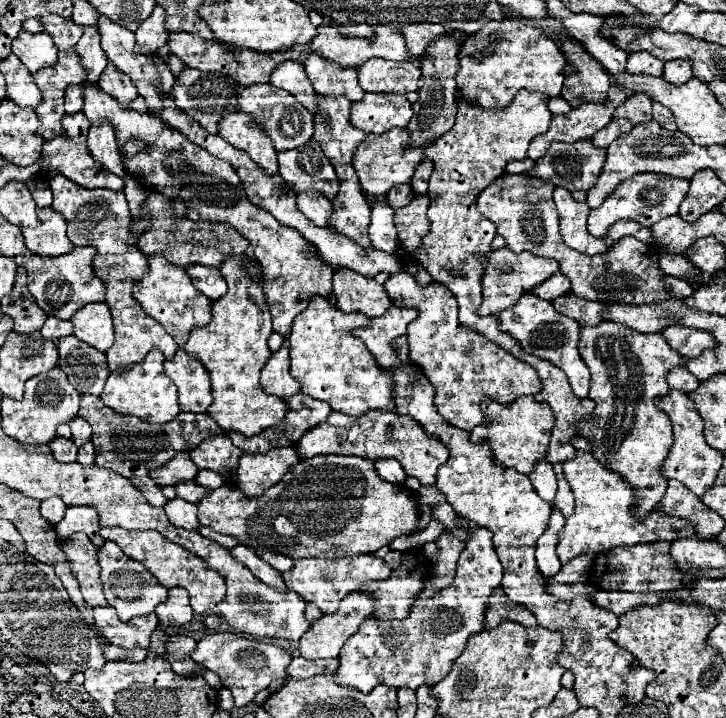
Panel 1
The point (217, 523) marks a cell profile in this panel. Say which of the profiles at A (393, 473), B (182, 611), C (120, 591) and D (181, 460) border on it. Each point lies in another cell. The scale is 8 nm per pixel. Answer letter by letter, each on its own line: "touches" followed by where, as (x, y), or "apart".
A: touches (383, 478)
B: apart
C: apart
D: apart

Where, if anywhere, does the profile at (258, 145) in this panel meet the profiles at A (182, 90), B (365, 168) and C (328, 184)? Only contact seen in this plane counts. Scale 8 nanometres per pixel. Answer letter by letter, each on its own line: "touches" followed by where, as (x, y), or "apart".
A: touches (222, 119)
B: apart
C: touches (278, 163)

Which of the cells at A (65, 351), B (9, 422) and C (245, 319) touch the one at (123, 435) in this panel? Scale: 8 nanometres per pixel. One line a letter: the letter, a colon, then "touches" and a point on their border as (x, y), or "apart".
A: touches (90, 394)
B: touches (79, 405)
C: touches (216, 423)

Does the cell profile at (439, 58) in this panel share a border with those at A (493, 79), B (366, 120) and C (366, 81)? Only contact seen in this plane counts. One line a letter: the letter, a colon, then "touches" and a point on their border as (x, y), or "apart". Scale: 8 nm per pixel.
A: touches (457, 71)
B: touches (411, 116)
C: touches (420, 75)

